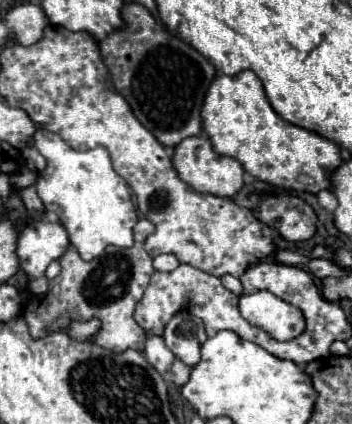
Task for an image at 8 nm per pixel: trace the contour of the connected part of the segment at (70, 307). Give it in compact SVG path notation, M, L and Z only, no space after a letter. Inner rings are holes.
M141 219L135 225L135 245L131 249L121 247L107 247L105 253L93 261L83 261L75 247L69 247L69 251L61 257L61 273L49 281L49 291L39 297L31 299L29 305L23 311L23 319L29 325L31 337L39 339L43 335L49 335L51 331L61 331L63 323L67 319L91 319L99 317L103 321L103 327L93 343L99 343L101 347L107 347L111 351L125 351L135 349L143 351L147 333L135 323L133 311L139 299L143 297L153 269L153 259L147 255L143 243L145 239L155 231L155 225L149 219Z

